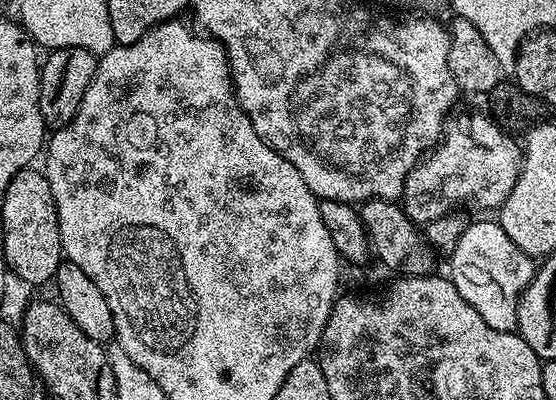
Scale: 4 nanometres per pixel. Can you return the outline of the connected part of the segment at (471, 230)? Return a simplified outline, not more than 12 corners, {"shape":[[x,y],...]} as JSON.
{"shape":[[493,219],[467,223],[448,279],[492,326],[518,327],[532,282],[524,254]]}

